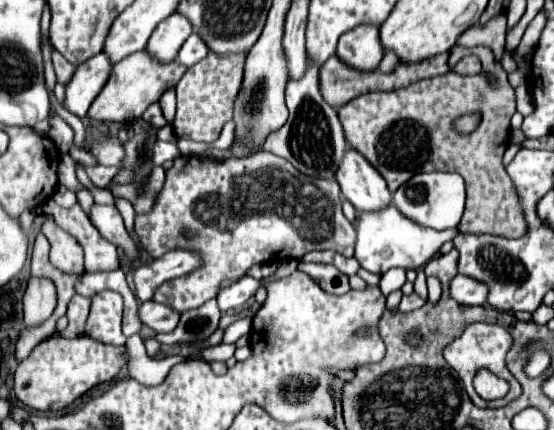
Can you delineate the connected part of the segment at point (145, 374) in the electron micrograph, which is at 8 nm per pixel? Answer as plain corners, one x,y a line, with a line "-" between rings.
135,334
127,340
123,356
125,356
125,366
127,366
129,376
147,384
147,386
155,386
155,384
163,382
163,378
171,370
171,366
175,366
177,362
183,360
183,356
169,356
169,358
161,358
161,360
151,360
145,352
145,344
139,334

